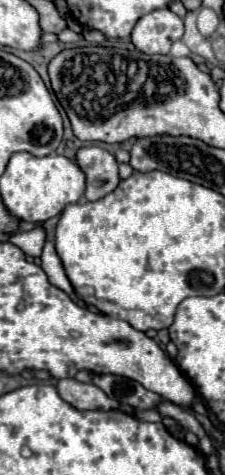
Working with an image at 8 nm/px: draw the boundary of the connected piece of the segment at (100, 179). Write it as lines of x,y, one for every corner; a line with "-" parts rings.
101,147
79,149
77,165
87,177
87,189
85,189
87,201
99,201
119,187
121,181
119,163
107,149

